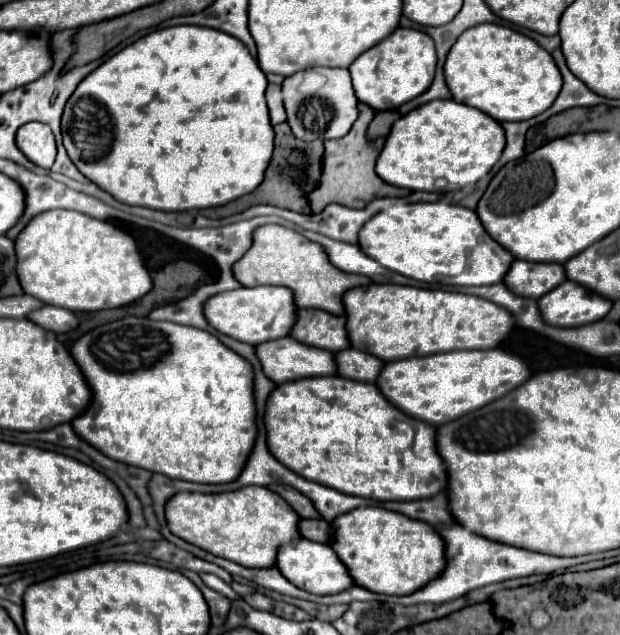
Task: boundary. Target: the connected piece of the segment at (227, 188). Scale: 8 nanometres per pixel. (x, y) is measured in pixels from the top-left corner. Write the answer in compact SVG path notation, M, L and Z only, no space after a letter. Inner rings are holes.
M201 25L157 29L115 53L79 83L61 119L63 145L77 169L121 203L161 211L227 205L263 181L273 153L275 133L265 89L265 73L237 37Z

